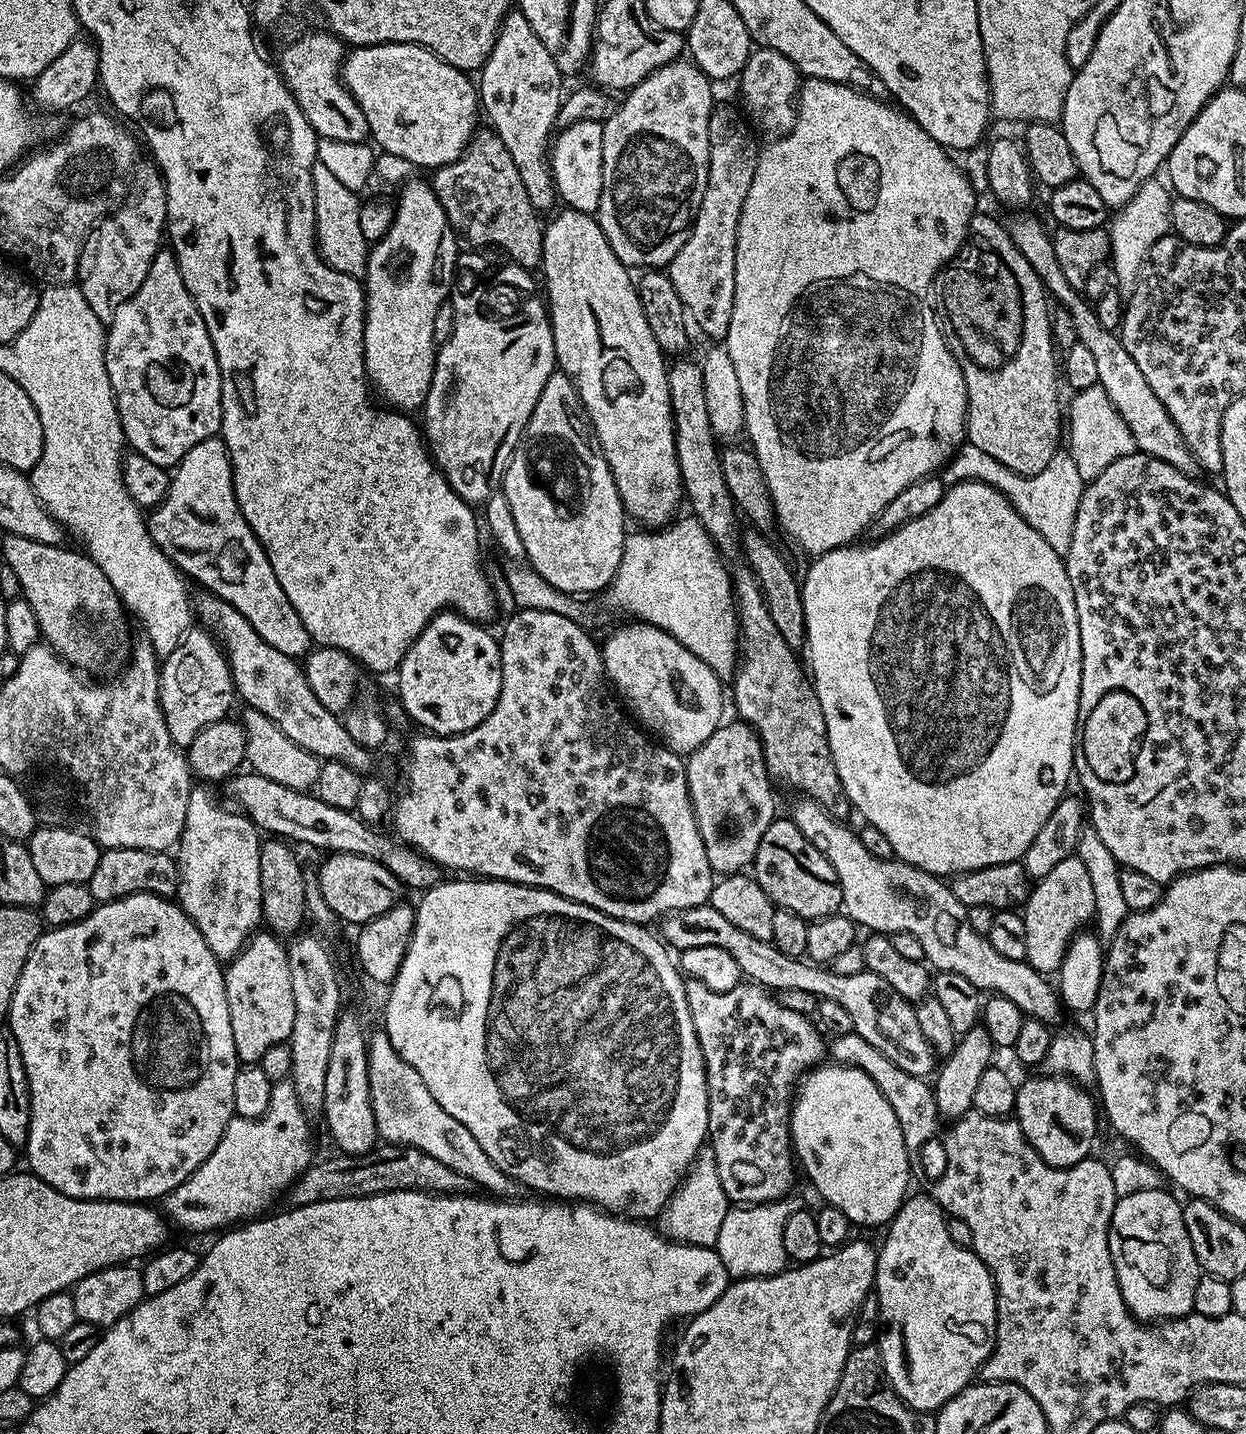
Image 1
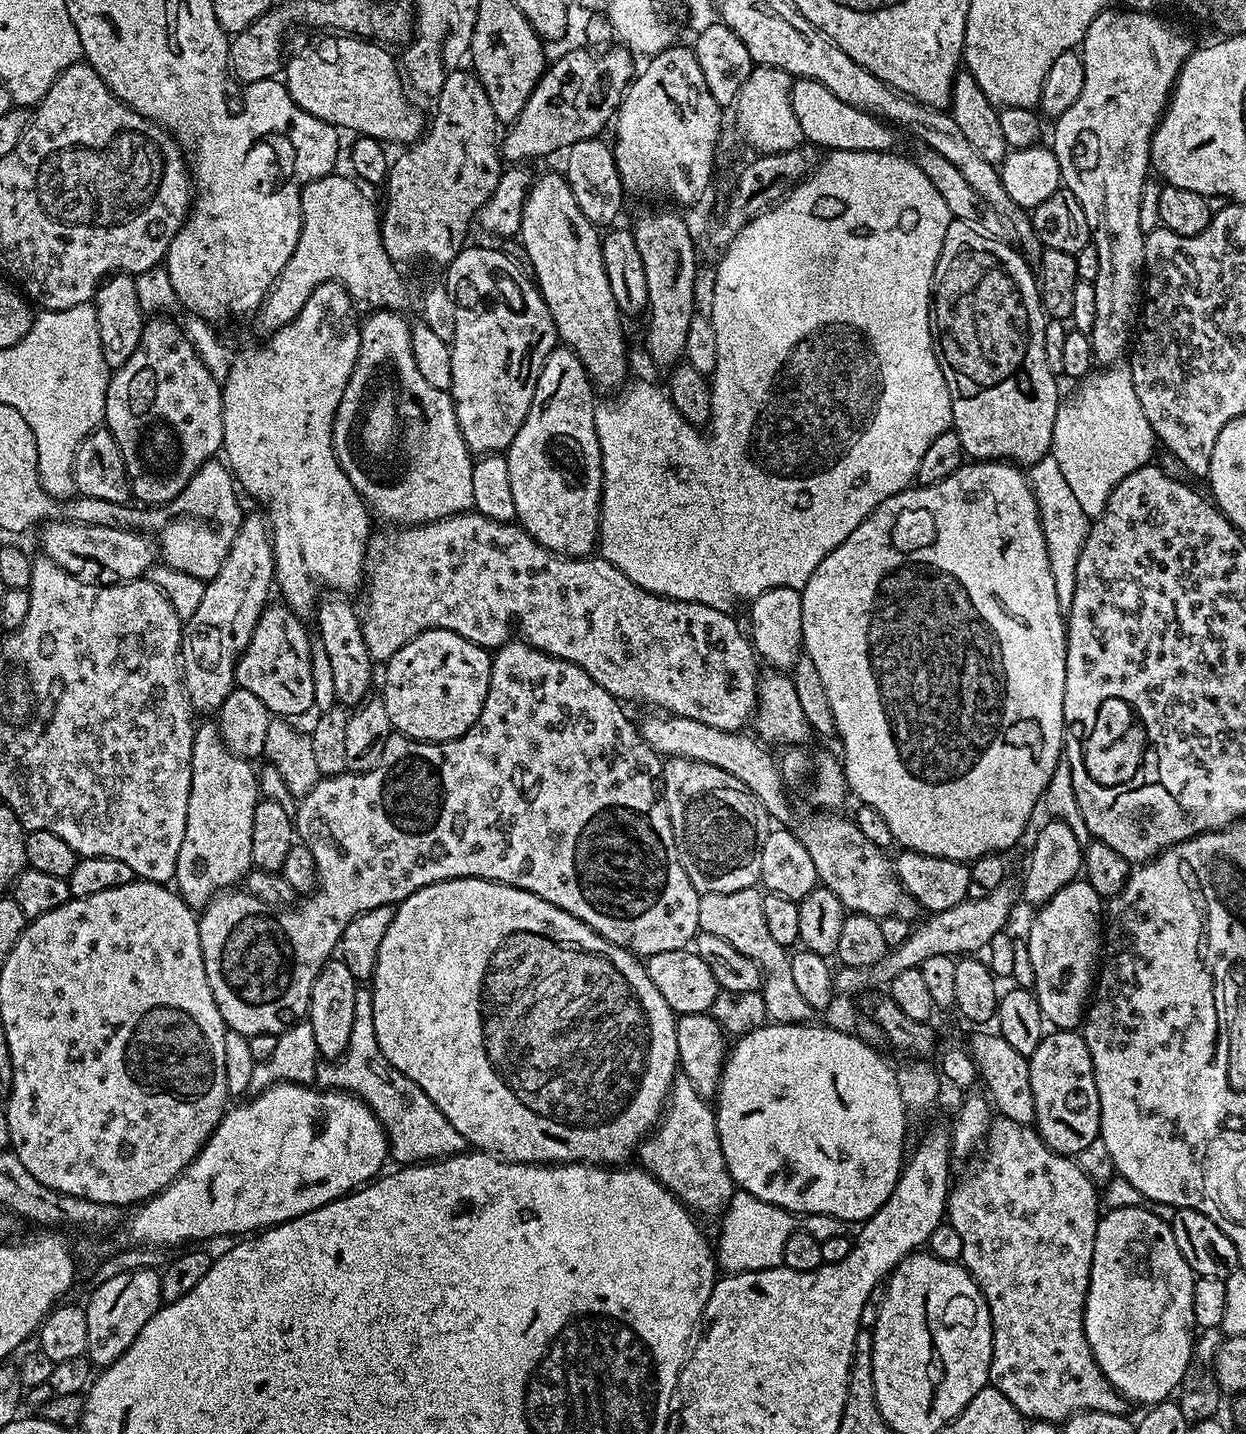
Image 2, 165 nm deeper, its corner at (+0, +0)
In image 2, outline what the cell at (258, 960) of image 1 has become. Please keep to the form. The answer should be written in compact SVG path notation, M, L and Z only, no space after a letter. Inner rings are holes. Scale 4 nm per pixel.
M512 638L495 649L486 702L469 732L453 740L439 742L412 740L409 736L394 734L382 749L382 758L378 758L378 766L374 766L374 770L345 770L339 776L320 779L312 790L299 797L294 819L297 837L310 850L316 869L314 891L305 895L295 906L273 910L265 906L257 896L251 896L247 890L225 890L215 896L199 913L206 978L210 982L210 990L214 990L214 1002L218 1002L225 1029L249 1037L279 1034L293 1024L301 1023L308 1014L314 978L318 978L321 966L337 951L348 923L358 914L374 910L374 906L399 905L400 901L410 894L420 888L437 884L440 880L493 880L495 884L509 884L511 888L532 892L538 898L566 910L566 914L578 918L583 924L602 934L602 938L641 958L663 954L665 950L688 948L695 941L700 927L698 902L701 893L696 891L690 878L686 878L686 870L682 870L682 862L678 858L674 842L674 830L670 826L670 814L663 799L658 798L662 792L662 757L640 737L639 727L634 720L632 724L631 718L624 713L624 708L625 705L606 690L602 690L602 686L598 686L598 682L594 682L594 678L590 678L590 674L586 674L582 666L546 654L523 639Z

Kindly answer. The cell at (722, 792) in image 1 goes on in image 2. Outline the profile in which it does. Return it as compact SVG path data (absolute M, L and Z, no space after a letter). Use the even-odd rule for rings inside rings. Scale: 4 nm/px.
M673 756L665 759L662 764L662 799L666 810L670 814L670 826L674 830L674 842L678 850L678 858L682 862L682 870L686 870L686 878L696 887L696 891L703 894L730 894L734 890L753 887L760 878L760 863L762 862L762 846L766 842L770 831L770 817L768 811L758 802L758 798L734 774L728 774L726 770L718 770L718 766L710 766L706 762L698 762L690 758Z

